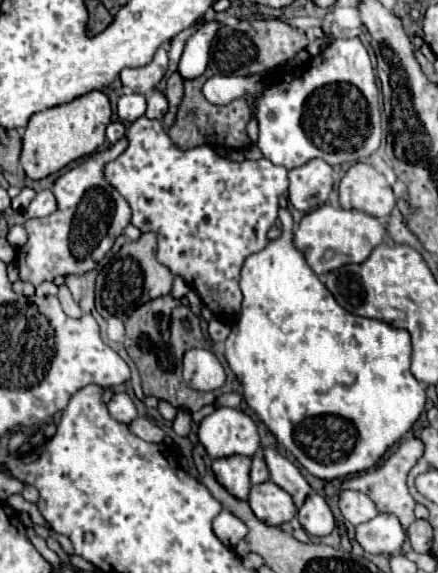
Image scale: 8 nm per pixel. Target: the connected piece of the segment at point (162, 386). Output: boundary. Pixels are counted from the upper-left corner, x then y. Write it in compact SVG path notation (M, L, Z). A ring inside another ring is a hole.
M171 295L151 299L129 315L125 327L125 349L141 373L145 395L155 395L157 399L169 401L177 409L189 409L191 413L215 401L215 393L193 391L183 383L181 377L181 357L185 351L195 347L209 349L209 343L205 341L199 325L199 317L187 305Z

